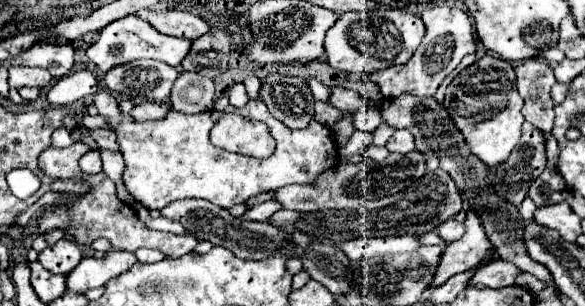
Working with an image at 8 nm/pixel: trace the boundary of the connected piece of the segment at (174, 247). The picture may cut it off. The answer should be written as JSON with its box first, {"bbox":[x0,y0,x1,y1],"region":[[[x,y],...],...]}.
{"bbox":[38,174,198,258],"region":[[[98,174],[92,178],[92,190],[82,196],[80,200],[70,202],[70,206],[58,206],[54,210],[46,210],[38,222],[40,232],[52,230],[52,228],[62,228],[70,230],[70,234],[76,238],[80,244],[92,244],[96,238],[108,238],[112,242],[112,248],[116,250],[126,250],[126,252],[136,252],[138,248],[154,248],[166,254],[168,258],[178,258],[188,252],[194,252],[198,246],[198,240],[190,234],[168,234],[168,232],[156,232],[146,228],[138,216],[130,214],[130,206],[120,202],[116,198],[114,182],[106,174]]]}

